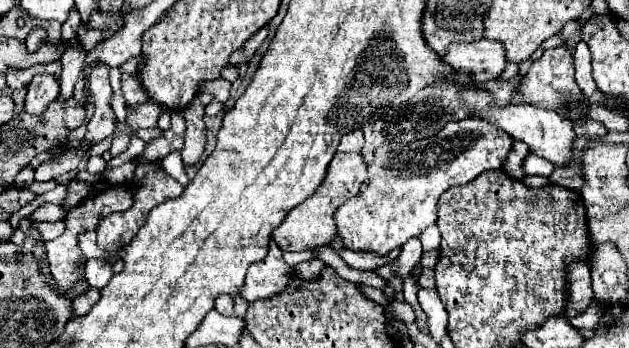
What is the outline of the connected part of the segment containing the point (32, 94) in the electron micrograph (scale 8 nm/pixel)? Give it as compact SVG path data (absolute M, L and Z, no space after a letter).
M35 75L29 83L25 97L25 111L31 115L43 115L45 107L59 95L59 81L53 75Z

